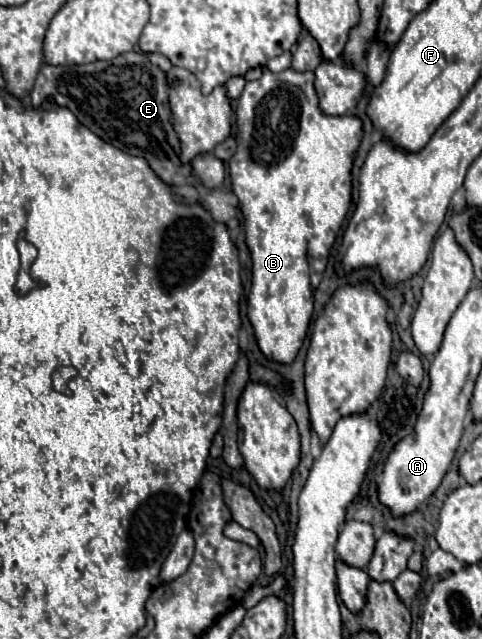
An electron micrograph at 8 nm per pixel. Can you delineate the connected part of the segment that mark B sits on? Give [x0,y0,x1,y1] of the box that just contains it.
[229,67,363,363]

